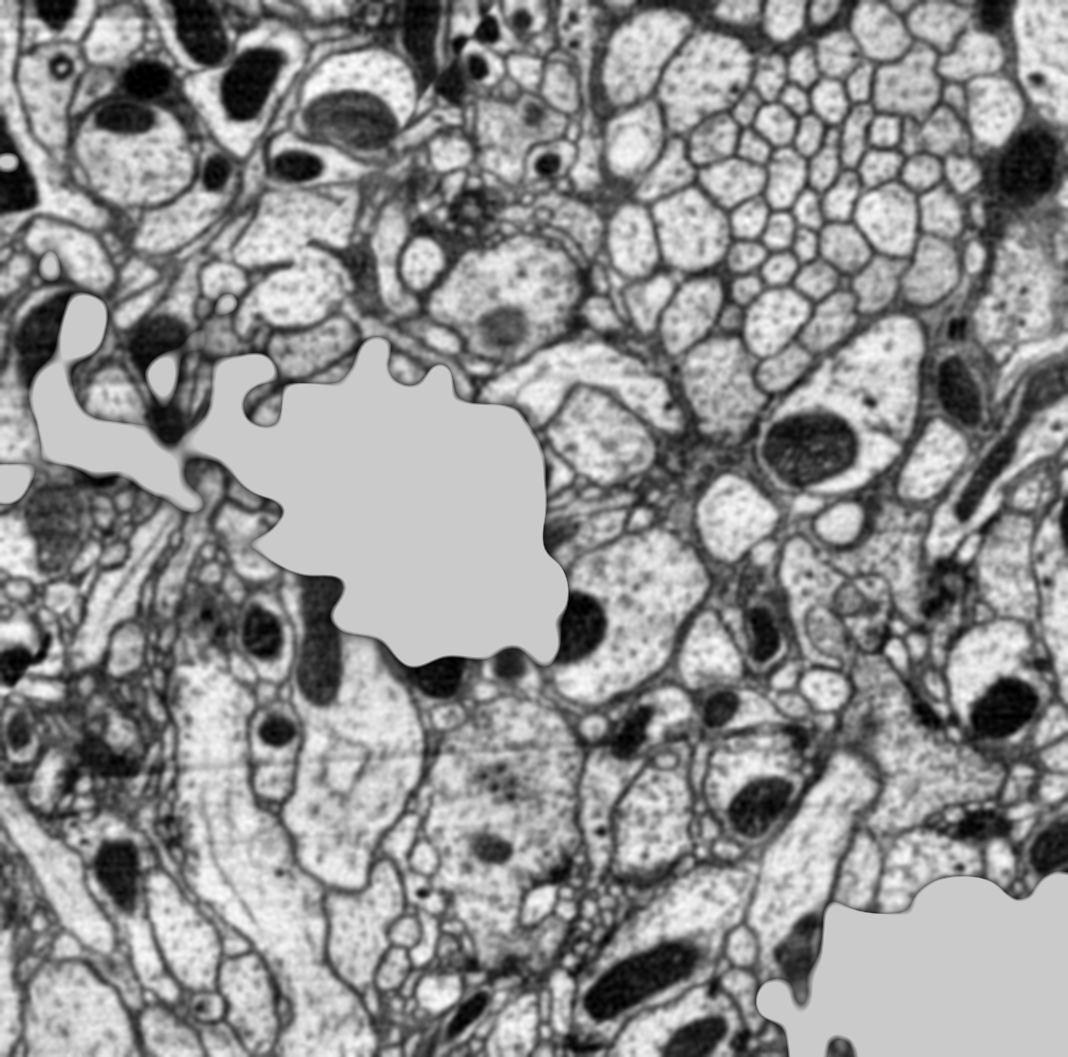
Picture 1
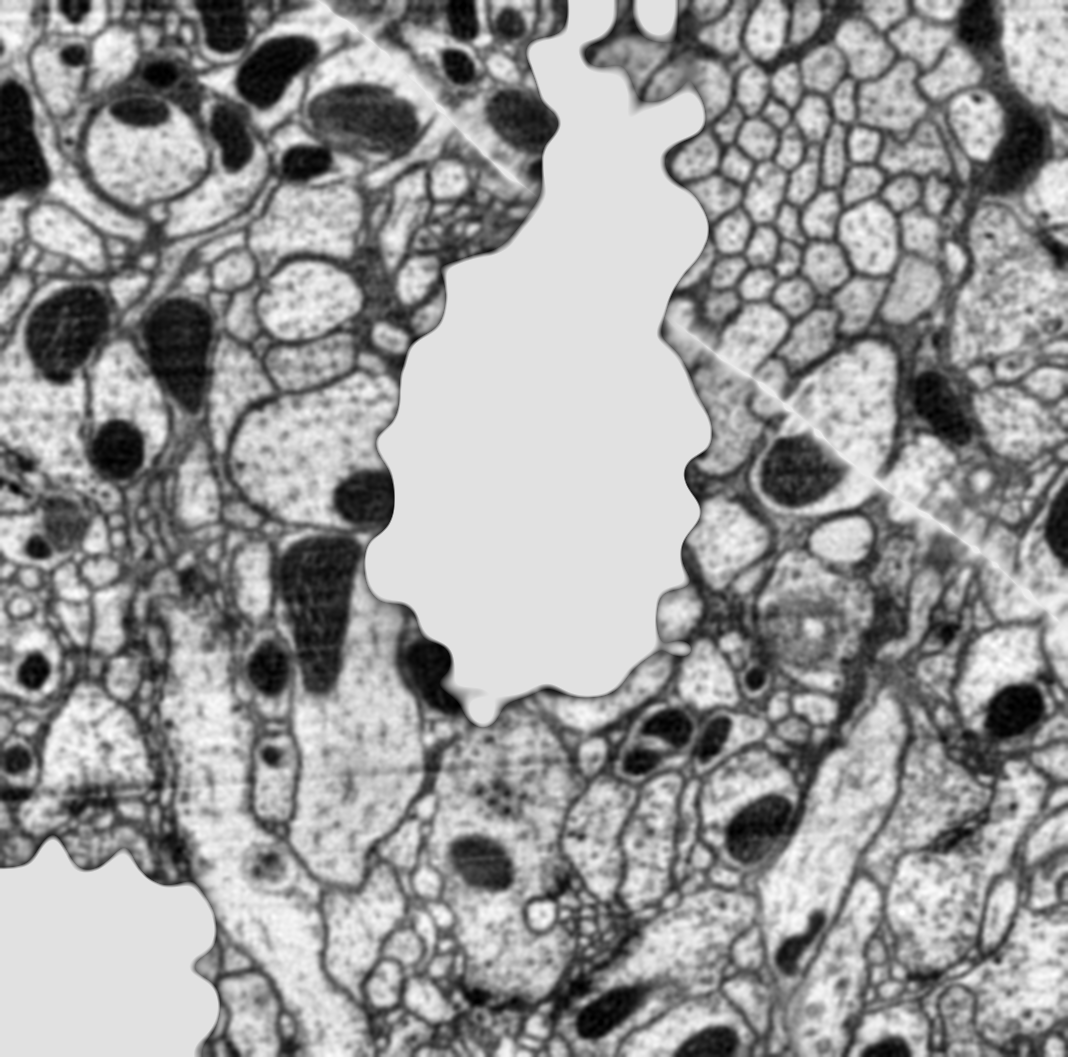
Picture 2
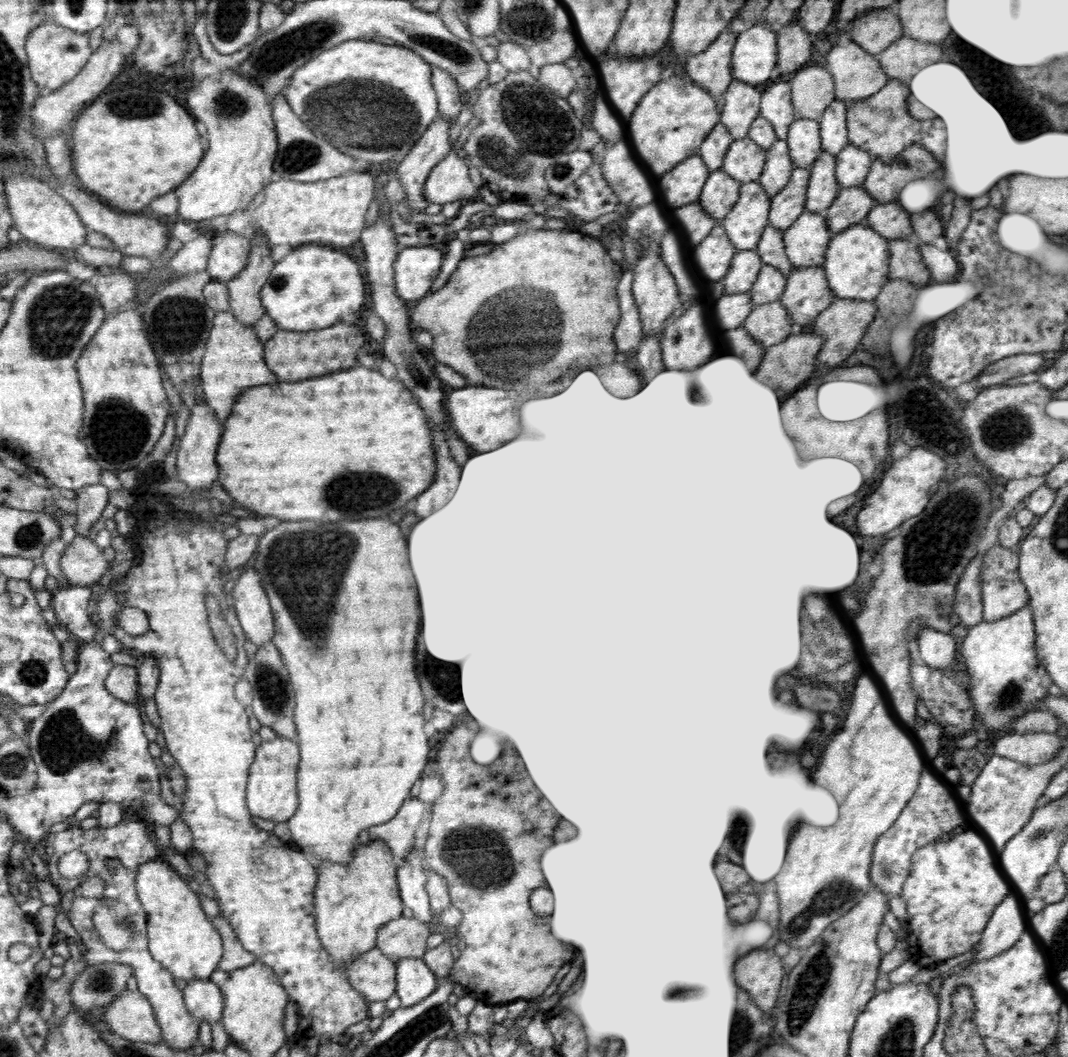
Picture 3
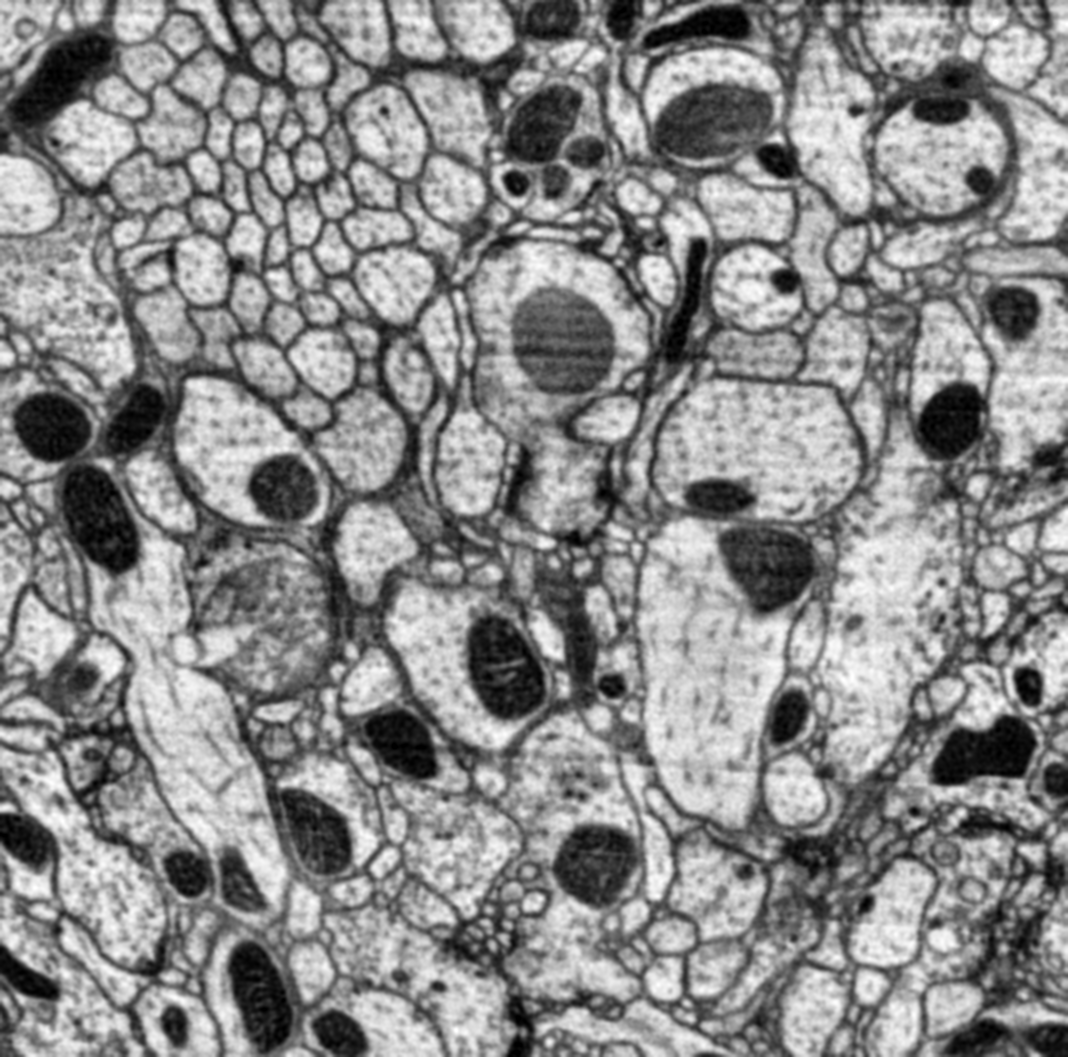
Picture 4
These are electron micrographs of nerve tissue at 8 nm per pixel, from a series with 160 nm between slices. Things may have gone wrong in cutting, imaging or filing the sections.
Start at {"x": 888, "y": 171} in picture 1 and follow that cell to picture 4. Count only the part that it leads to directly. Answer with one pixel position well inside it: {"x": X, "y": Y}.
{"x": 206, "y": 213}

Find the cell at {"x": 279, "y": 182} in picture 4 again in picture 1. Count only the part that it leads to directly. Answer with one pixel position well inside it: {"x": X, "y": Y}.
{"x": 812, "y": 130}

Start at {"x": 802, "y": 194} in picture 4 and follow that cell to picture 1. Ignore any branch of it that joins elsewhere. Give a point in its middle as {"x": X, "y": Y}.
{"x": 220, "y": 343}

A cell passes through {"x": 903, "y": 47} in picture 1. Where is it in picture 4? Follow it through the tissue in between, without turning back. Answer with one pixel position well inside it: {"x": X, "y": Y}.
{"x": 199, "y": 79}

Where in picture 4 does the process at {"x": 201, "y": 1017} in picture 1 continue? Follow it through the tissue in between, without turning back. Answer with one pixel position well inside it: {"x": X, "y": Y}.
{"x": 869, "y": 985}

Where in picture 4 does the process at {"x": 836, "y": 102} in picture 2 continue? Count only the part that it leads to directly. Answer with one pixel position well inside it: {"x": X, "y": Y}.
{"x": 216, "y": 142}

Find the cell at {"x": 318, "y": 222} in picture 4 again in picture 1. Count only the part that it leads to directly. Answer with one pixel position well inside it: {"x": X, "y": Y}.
{"x": 788, "y": 169}

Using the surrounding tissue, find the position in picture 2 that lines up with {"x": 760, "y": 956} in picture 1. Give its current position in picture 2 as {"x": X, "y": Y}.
{"x": 758, "y": 973}

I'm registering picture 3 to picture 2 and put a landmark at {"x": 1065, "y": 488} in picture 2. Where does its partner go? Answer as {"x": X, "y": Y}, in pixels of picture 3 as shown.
{"x": 1065, "y": 496}

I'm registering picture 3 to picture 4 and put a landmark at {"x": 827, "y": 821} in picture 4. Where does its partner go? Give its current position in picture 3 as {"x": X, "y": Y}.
{"x": 243, "y": 820}

